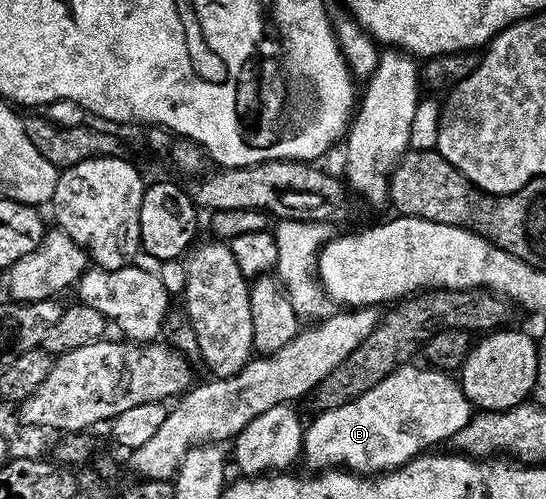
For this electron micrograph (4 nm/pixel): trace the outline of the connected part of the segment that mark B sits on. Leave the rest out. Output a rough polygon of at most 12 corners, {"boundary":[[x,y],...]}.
{"boundary":[[431,366],[400,368],[304,434],[313,473],[395,472],[474,419]]}

